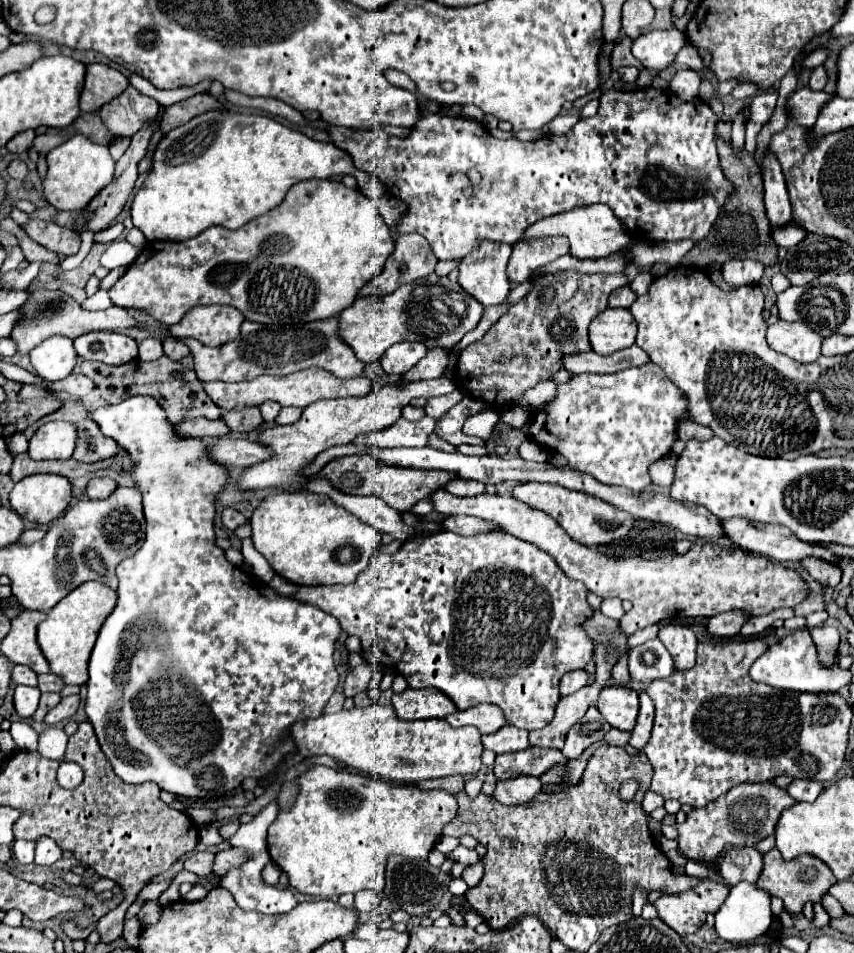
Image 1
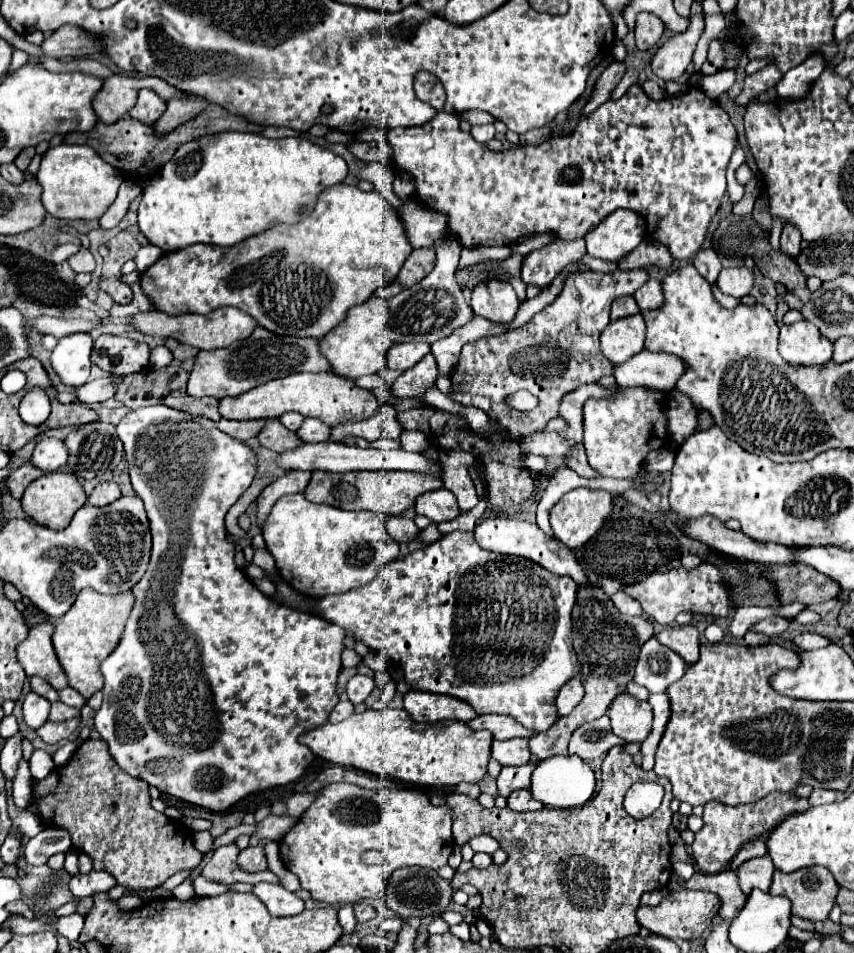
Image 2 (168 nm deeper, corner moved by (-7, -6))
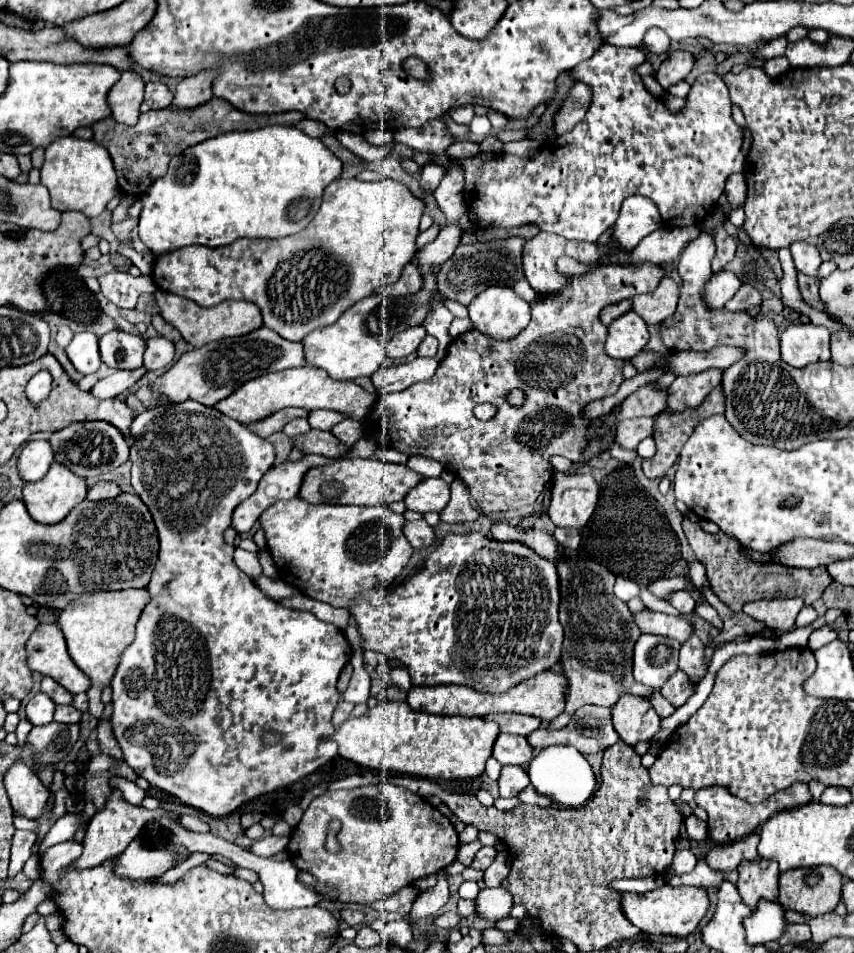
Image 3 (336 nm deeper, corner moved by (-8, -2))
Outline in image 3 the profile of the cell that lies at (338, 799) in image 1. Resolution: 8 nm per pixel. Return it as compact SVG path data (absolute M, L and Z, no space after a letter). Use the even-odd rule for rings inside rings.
M380 783L348 791L328 791L316 797L304 811L298 827L292 831L286 851L288 859L300 871L312 873L318 883L324 883L326 887L336 891L338 901L374 903L398 893L400 889L404 889L420 877L428 877L446 869L458 853L458 831L452 827L452 821L448 817L440 815L438 809L426 803L420 795L392 783ZM334 819L340 821L340 831L336 837L344 845L338 855L330 855L324 847L328 837L328 825Z

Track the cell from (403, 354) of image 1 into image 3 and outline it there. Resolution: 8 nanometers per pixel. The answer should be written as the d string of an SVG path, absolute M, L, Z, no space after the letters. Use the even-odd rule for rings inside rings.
M412 327L408 331L402 331L400 335L394 335L388 343L386 343L386 353L388 357L392 359L402 359L402 357L408 357L412 355L418 345L424 341L426 337L426 329L424 327Z

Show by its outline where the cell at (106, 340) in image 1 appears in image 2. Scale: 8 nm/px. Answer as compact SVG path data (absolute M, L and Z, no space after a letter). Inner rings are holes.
M101 335L95 339L91 361L111 375L131 375L149 367L149 347L129 337Z

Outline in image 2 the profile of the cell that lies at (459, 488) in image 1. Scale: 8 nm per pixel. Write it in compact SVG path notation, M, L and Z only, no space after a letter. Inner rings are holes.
M443 451L439 453L439 459L443 464L443 483L445 489L449 489L459 503L461 513L471 511L477 503L477 491L475 485L467 473L467 467L476 462L475 456L468 451Z

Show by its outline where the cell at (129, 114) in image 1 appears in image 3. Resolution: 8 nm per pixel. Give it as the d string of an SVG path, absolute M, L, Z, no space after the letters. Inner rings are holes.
M146 83L146 93L140 111L146 113L150 109L166 109L172 101L172 93L164 83Z

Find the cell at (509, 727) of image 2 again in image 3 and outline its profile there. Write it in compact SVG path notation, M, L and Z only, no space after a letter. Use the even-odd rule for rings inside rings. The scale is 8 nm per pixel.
M496 713L496 715L490 715L488 719L498 721L502 733L514 733L514 735L530 735L542 725L540 719L530 715L520 715L520 713Z

